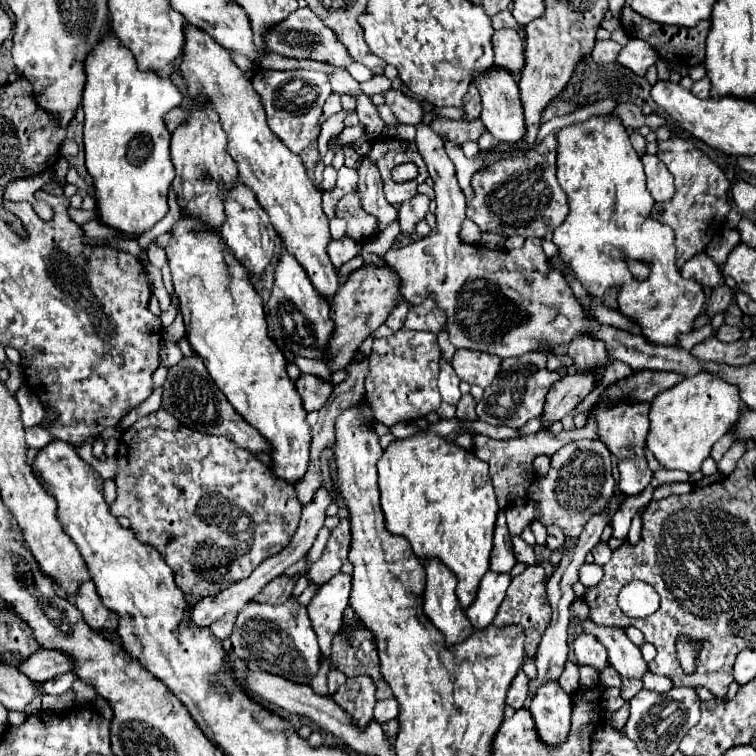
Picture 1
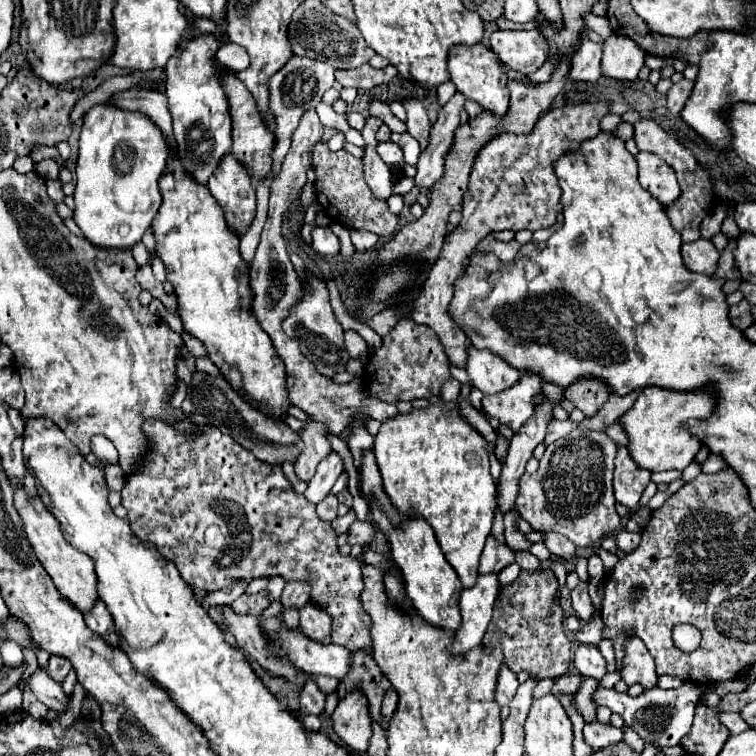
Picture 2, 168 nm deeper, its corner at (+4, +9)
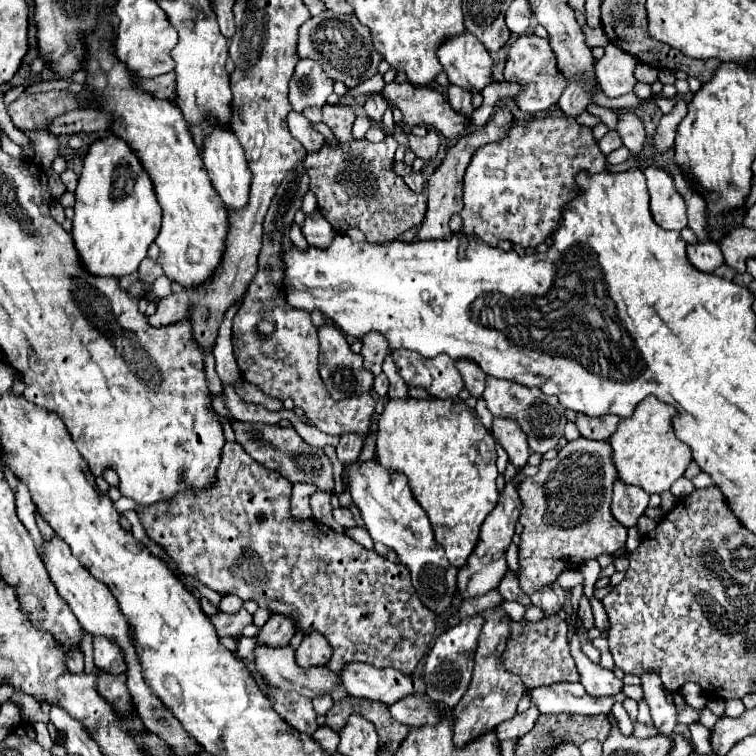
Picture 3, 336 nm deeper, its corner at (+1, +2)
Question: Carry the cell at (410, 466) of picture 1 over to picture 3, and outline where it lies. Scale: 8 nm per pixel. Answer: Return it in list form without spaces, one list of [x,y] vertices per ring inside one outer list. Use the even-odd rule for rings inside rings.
[[[391,398],[387,400],[385,404],[385,410],[379,418],[379,436],[377,436],[377,458],[383,466],[389,466],[389,468],[395,468],[403,474],[407,474],[409,478],[409,488],[415,496],[415,500],[419,502],[419,506],[425,510],[431,526],[433,526],[433,534],[435,534],[435,542],[441,544],[445,548],[445,556],[449,560],[451,566],[459,568],[467,562],[467,556],[473,552],[477,540],[479,540],[479,528],[485,520],[485,516],[495,508],[497,504],[497,486],[495,486],[495,480],[497,480],[497,466],[495,466],[495,460],[497,460],[497,448],[495,448],[495,438],[491,436],[491,432],[481,424],[481,418],[475,414],[473,408],[467,408],[465,402],[461,398],[447,398],[447,400],[441,400],[441,398],[427,398],[427,400],[415,400],[415,398]]]

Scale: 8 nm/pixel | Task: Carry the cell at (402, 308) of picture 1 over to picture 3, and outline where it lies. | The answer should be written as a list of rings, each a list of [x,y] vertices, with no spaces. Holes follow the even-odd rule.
[[[369,334],[369,338],[363,338],[363,366],[367,370],[371,370],[375,376],[379,376],[383,370],[383,360],[389,354],[387,346],[385,346],[385,338],[381,338],[381,334]]]

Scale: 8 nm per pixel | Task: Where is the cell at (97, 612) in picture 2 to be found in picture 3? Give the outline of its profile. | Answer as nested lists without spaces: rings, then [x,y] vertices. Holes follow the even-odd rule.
[[[93,638],[93,648],[95,648],[95,666],[107,674],[119,676],[125,674],[127,666],[123,662],[123,654],[117,648],[117,644],[109,638]]]

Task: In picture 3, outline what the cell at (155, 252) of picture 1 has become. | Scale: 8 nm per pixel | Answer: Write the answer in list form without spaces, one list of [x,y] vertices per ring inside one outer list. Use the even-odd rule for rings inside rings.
[[[161,276],[161,278],[157,278],[157,282],[153,284],[153,288],[151,288],[151,296],[153,298],[165,298],[165,296],[169,296],[171,294],[171,281],[167,276]]]

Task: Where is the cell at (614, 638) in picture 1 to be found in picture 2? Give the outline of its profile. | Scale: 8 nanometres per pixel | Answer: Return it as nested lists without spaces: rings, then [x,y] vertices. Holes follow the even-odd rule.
[[[632,637],[626,641],[620,675],[622,675],[622,681],[626,681],[626,685],[640,683],[644,685],[644,689],[650,689],[656,685],[658,675],[654,671],[654,659],[648,653],[642,639]]]

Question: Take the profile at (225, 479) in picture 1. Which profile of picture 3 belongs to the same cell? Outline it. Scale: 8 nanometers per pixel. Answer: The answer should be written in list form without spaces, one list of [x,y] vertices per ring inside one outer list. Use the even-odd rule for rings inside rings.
[[[227,442],[225,450],[223,450],[223,458],[221,458],[221,466],[217,470],[217,478],[219,482],[215,482],[209,490],[203,490],[201,494],[179,494],[177,498],[171,498],[169,502],[157,502],[157,506],[139,506],[139,520],[145,526],[147,534],[165,548],[165,552],[173,558],[173,562],[177,564],[181,574],[193,576],[197,580],[201,580],[205,586],[209,586],[211,590],[219,592],[219,594],[235,594],[241,600],[255,600],[259,604],[259,608],[267,608],[273,614],[285,614],[289,618],[293,618],[295,626],[299,632],[303,634],[311,634],[311,632],[319,632],[327,638],[327,642],[333,648],[333,656],[327,662],[327,668],[335,674],[339,674],[347,664],[351,662],[365,662],[371,664],[375,668],[395,668],[401,674],[413,674],[415,666],[419,664],[419,660],[429,652],[433,634],[435,634],[435,614],[419,600],[419,594],[415,592],[413,584],[411,584],[411,574],[403,564],[395,564],[383,556],[379,556],[373,550],[365,550],[361,544],[357,544],[355,540],[351,540],[345,534],[337,534],[335,530],[331,530],[329,526],[321,524],[321,522],[313,522],[313,520],[305,520],[305,522],[295,522],[289,514],[289,498],[291,498],[291,482],[287,478],[283,478],[281,474],[267,470],[265,466],[261,466],[259,462],[255,462],[241,444],[237,442]]]

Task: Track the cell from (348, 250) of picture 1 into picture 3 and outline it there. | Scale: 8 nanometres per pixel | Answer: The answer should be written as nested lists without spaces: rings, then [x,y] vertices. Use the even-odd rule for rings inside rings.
[[[315,210],[313,214],[307,214],[307,218],[305,218],[301,230],[303,230],[305,240],[307,240],[311,246],[317,246],[317,248],[329,246],[329,242],[331,242],[333,236],[335,236],[333,226],[329,226],[329,222],[323,218],[323,214],[321,214],[319,210]]]

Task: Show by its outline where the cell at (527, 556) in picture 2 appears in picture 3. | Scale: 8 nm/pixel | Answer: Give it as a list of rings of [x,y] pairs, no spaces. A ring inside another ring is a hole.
[[[559,584],[545,586],[545,590],[539,590],[531,596],[535,606],[541,606],[547,614],[559,614],[565,606],[565,590]]]

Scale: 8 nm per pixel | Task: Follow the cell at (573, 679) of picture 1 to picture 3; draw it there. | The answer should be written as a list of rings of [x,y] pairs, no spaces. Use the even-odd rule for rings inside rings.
[[[531,706],[527,712],[517,714],[509,722],[503,722],[501,726],[497,726],[495,734],[499,740],[517,740],[535,726],[537,718],[539,718],[539,710],[535,710],[535,706]]]

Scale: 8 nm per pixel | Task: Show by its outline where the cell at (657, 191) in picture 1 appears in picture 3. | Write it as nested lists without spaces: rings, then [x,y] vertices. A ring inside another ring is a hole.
[[[661,168],[643,170],[651,196],[651,216],[663,230],[683,230],[687,226],[683,196],[675,190],[673,178]]]

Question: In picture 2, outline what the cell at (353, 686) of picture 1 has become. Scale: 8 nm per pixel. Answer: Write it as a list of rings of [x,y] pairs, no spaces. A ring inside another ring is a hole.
[[[360,689],[346,693],[346,697],[332,713],[332,723],[342,741],[346,741],[356,751],[366,751],[368,739],[372,735],[372,719],[368,713],[368,699]]]

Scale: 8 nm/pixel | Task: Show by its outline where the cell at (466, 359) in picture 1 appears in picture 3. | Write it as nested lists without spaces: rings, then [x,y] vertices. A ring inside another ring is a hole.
[[[487,378],[483,400],[493,416],[511,418],[519,424],[519,428],[527,434],[527,442],[529,442],[529,448],[533,452],[545,454],[547,450],[557,448],[559,440],[563,438],[563,428],[567,424],[565,408],[557,402],[557,398],[547,396],[537,388],[527,388],[527,386],[521,386],[517,382],[509,382],[509,380]]]

